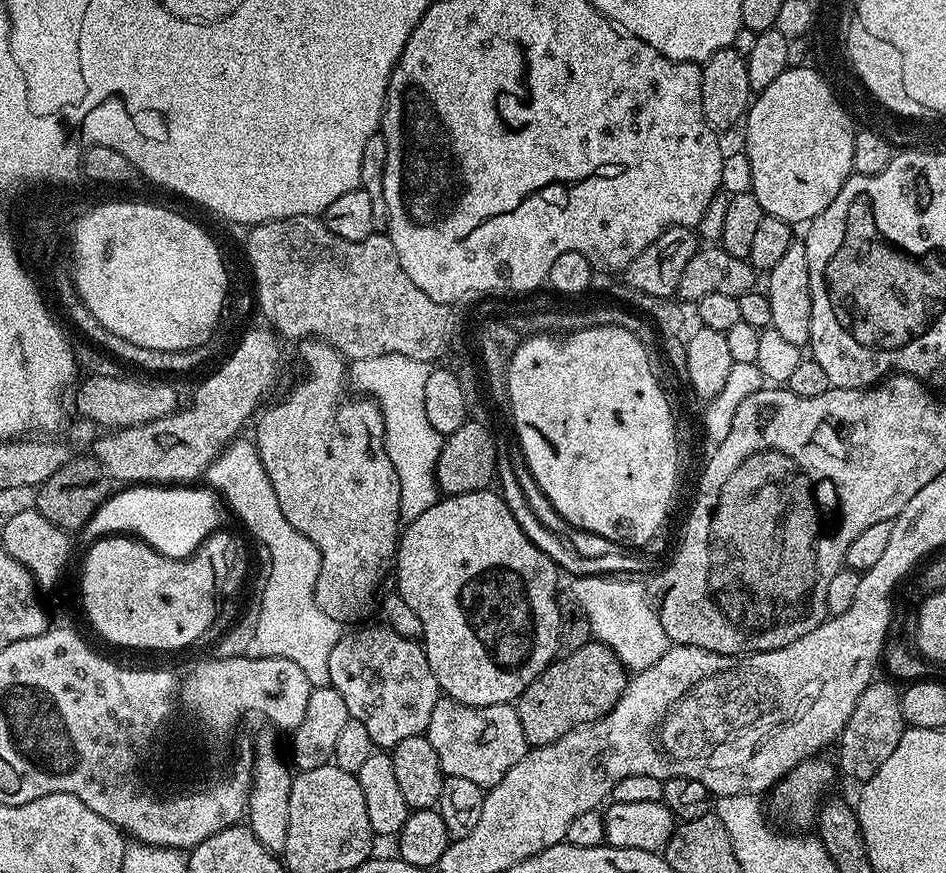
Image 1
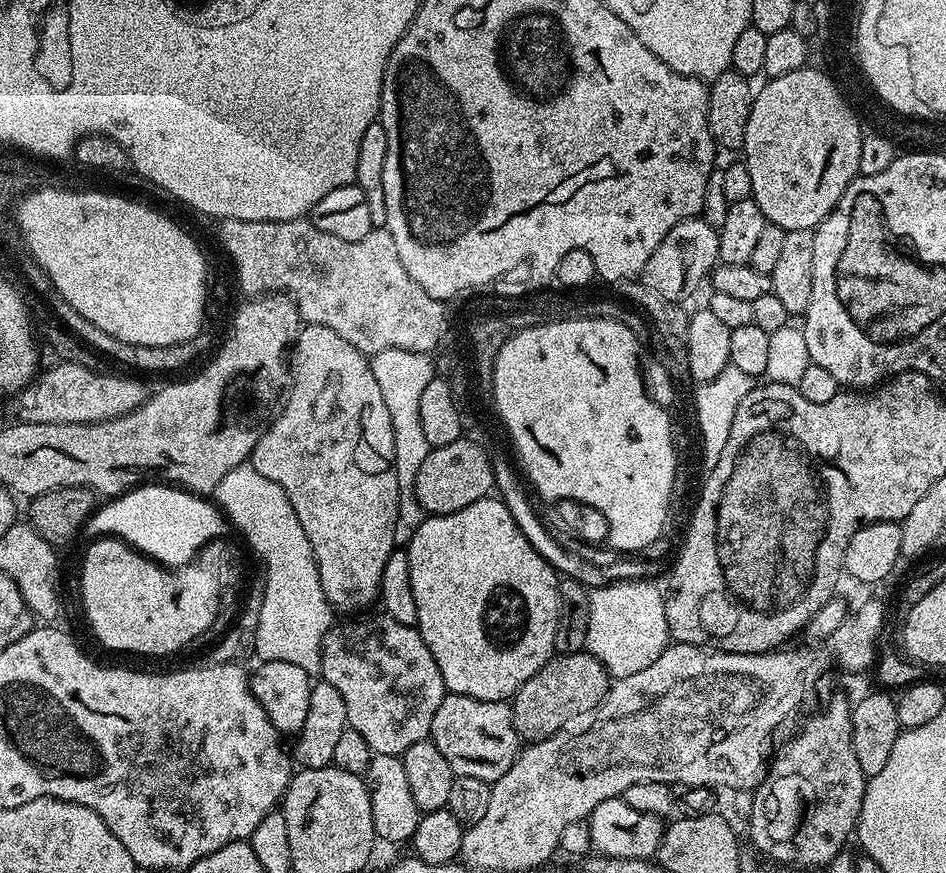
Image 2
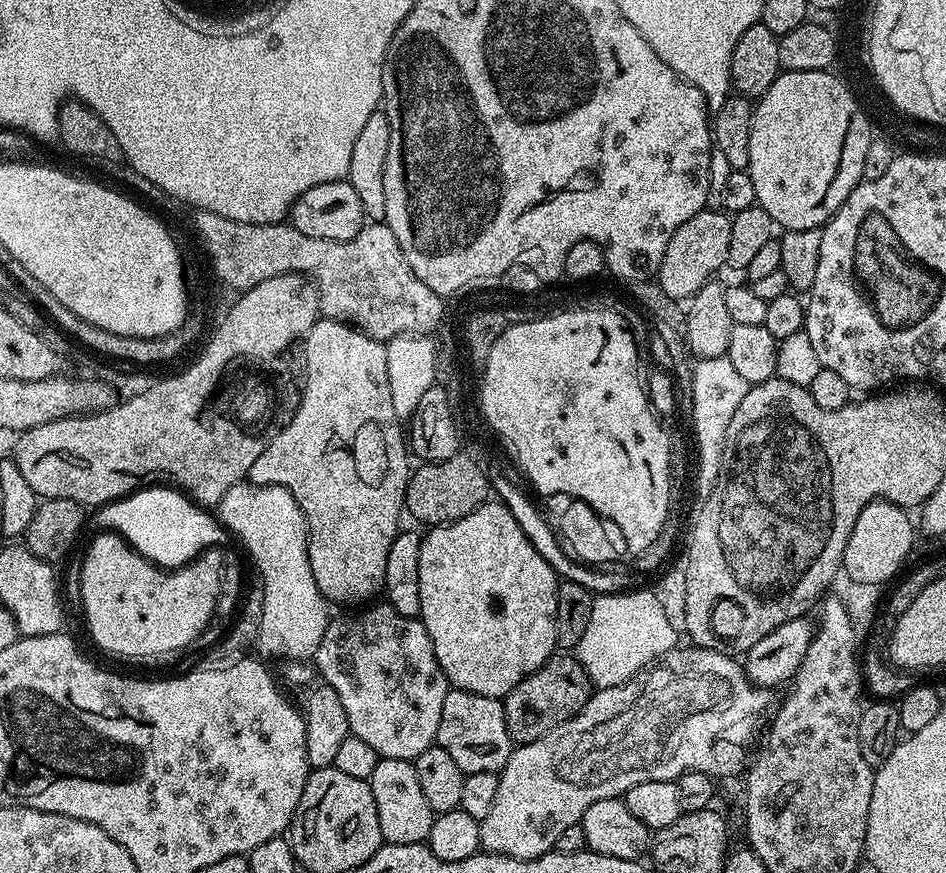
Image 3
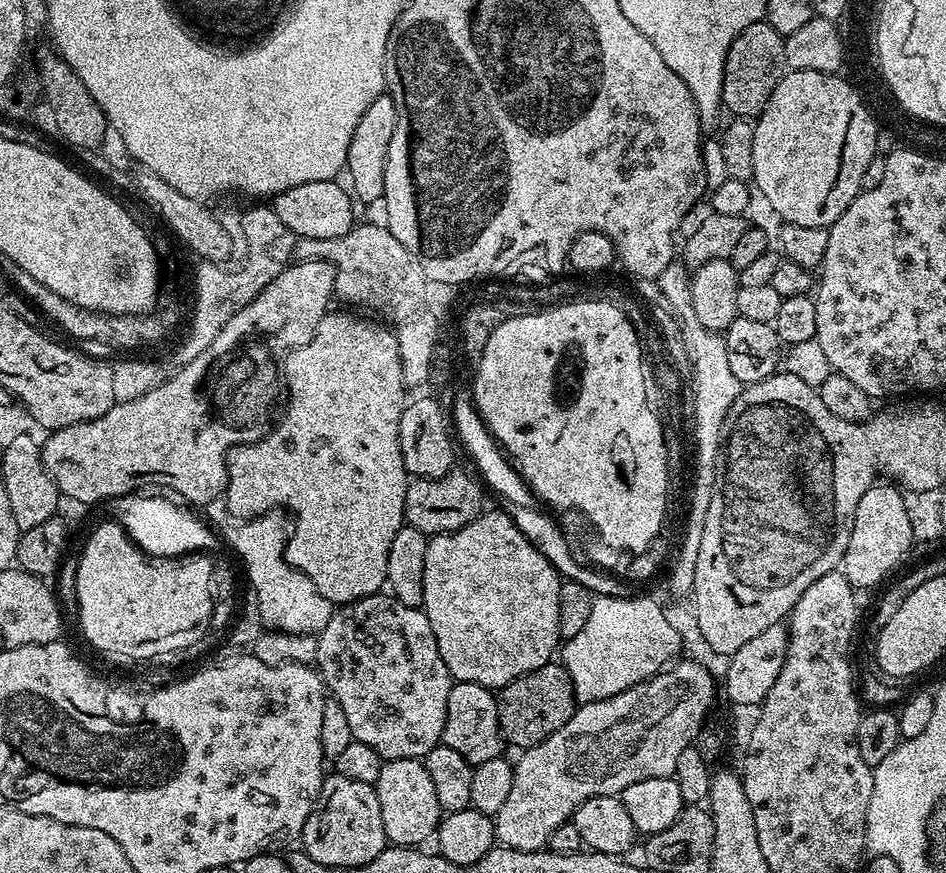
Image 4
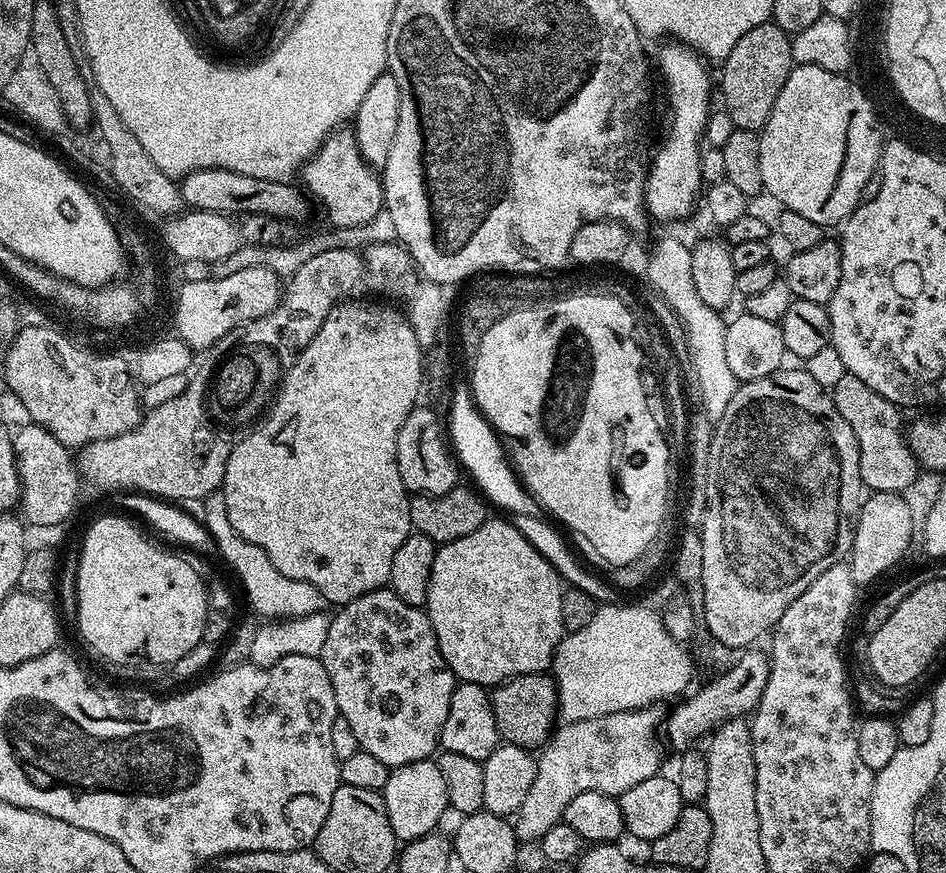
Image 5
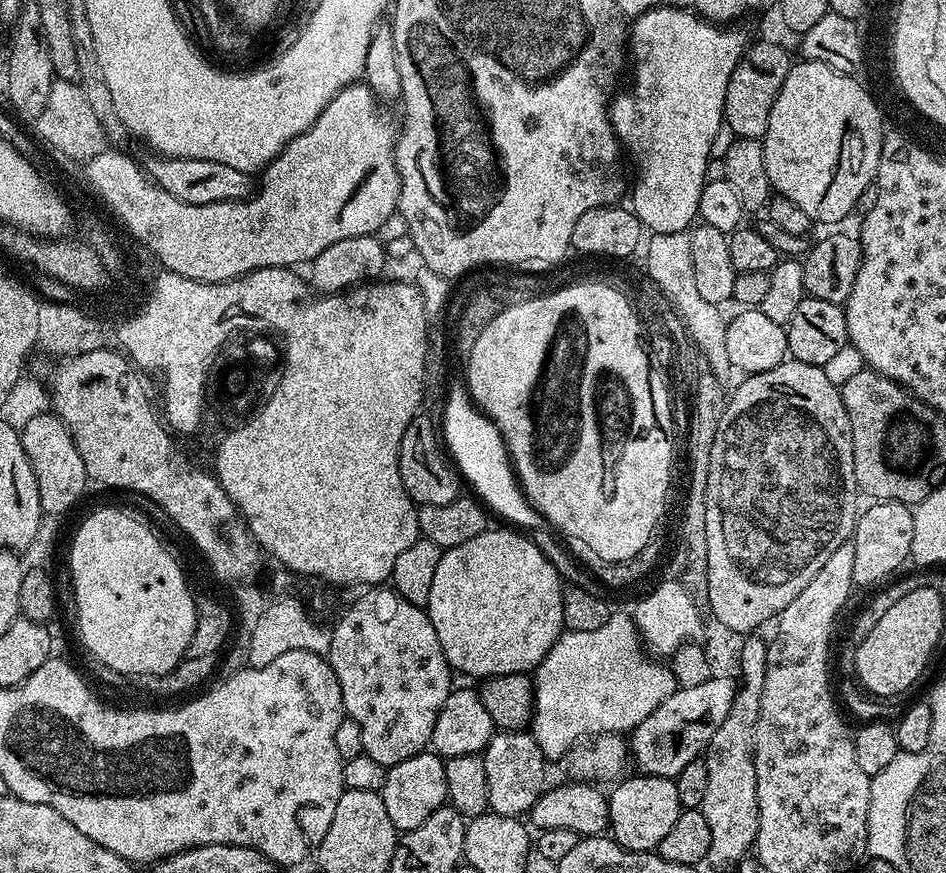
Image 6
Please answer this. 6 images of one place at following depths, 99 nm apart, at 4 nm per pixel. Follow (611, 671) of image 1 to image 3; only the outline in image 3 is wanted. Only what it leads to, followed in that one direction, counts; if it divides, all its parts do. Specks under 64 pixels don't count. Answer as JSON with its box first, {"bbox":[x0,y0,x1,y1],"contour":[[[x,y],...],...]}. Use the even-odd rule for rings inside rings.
{"bbox":[503,654,594,745],"contour":[[[554,654],[541,668],[534,670],[534,674],[522,678],[522,682],[518,682],[518,686],[514,686],[514,690],[510,690],[508,695],[503,697],[506,730],[510,734],[510,738],[517,745],[529,744],[538,738],[542,738],[547,732],[558,727],[559,724],[565,724],[571,716],[577,716],[582,710],[582,706],[586,706],[586,702],[592,697],[593,691],[594,685],[588,679],[586,670],[580,665],[575,655]]]}

